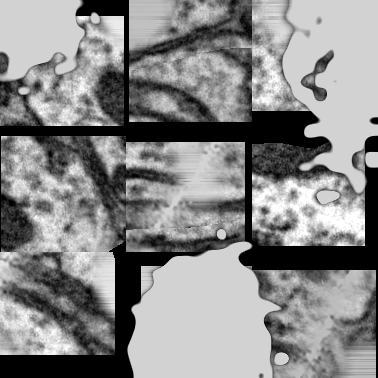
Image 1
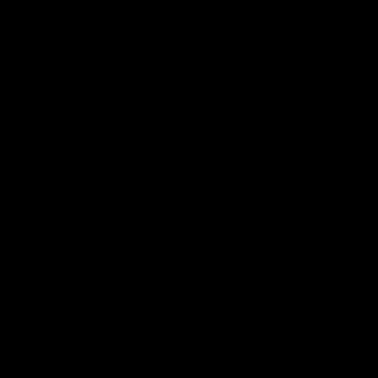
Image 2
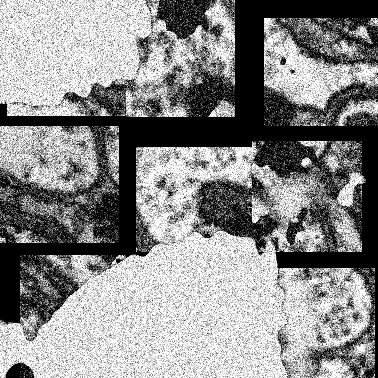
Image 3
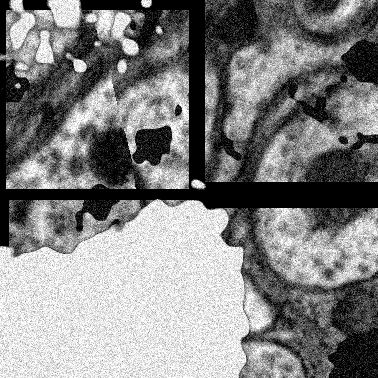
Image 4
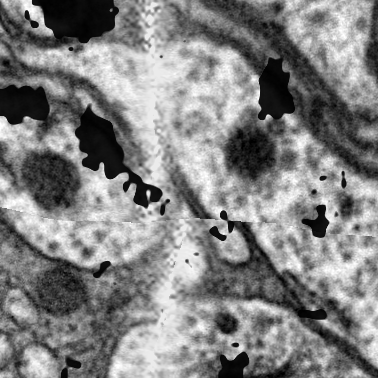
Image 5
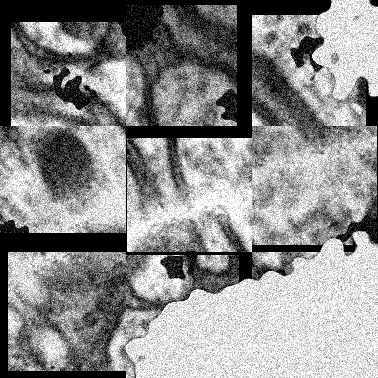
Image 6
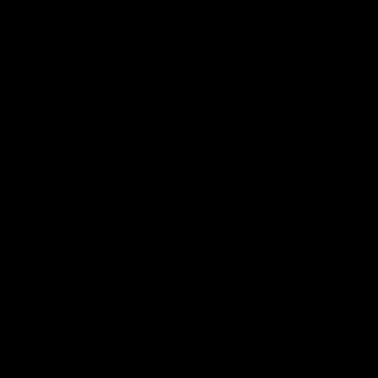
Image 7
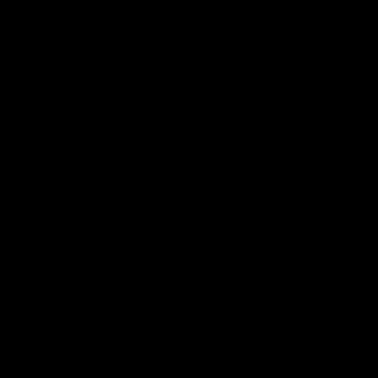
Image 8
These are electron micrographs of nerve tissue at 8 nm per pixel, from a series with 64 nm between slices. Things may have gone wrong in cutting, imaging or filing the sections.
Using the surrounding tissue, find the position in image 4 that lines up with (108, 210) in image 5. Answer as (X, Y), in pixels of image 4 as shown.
(275, 235)

